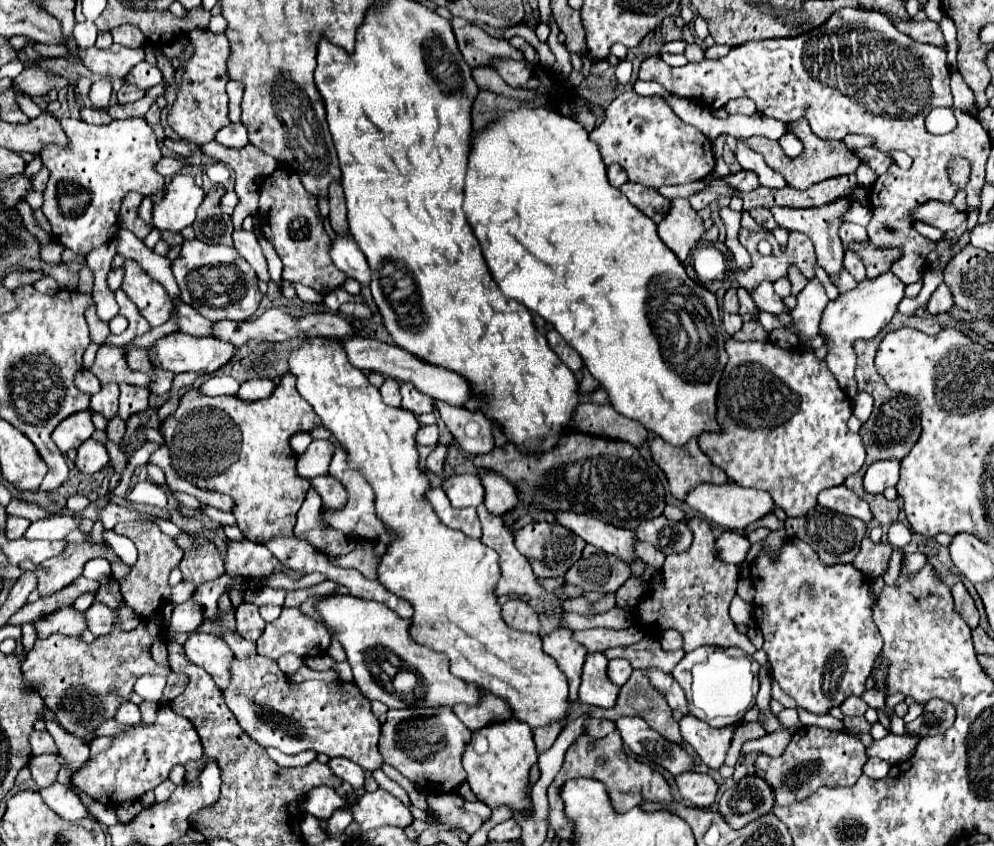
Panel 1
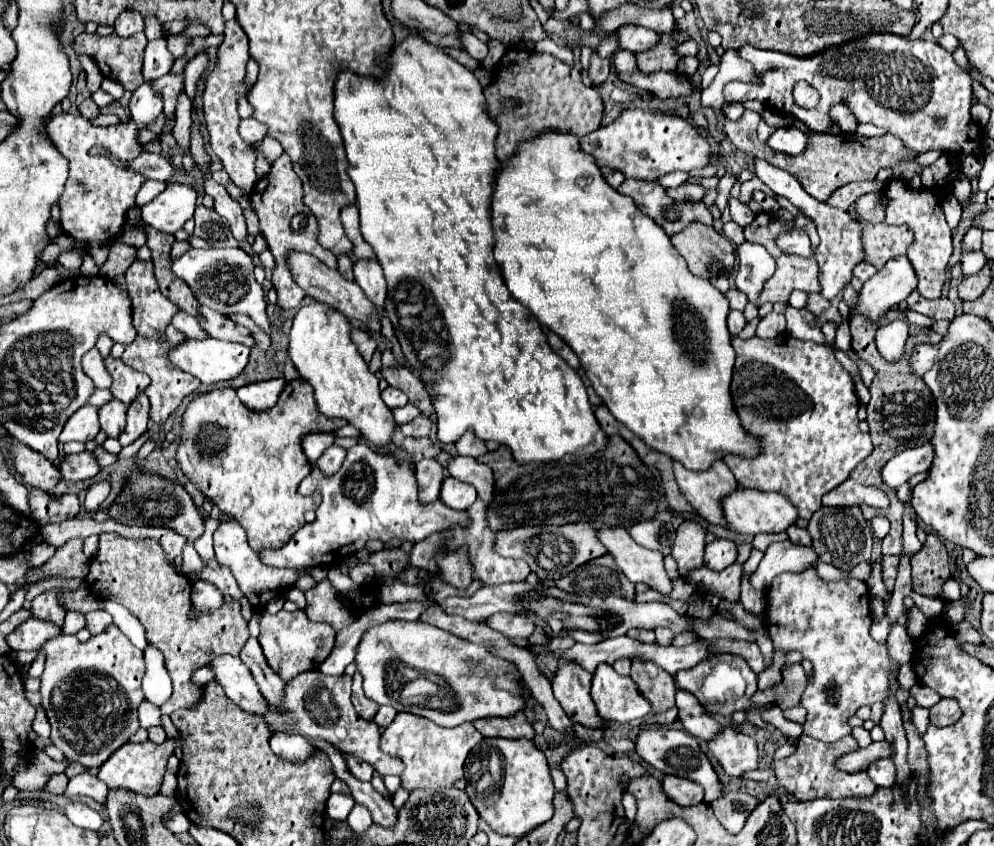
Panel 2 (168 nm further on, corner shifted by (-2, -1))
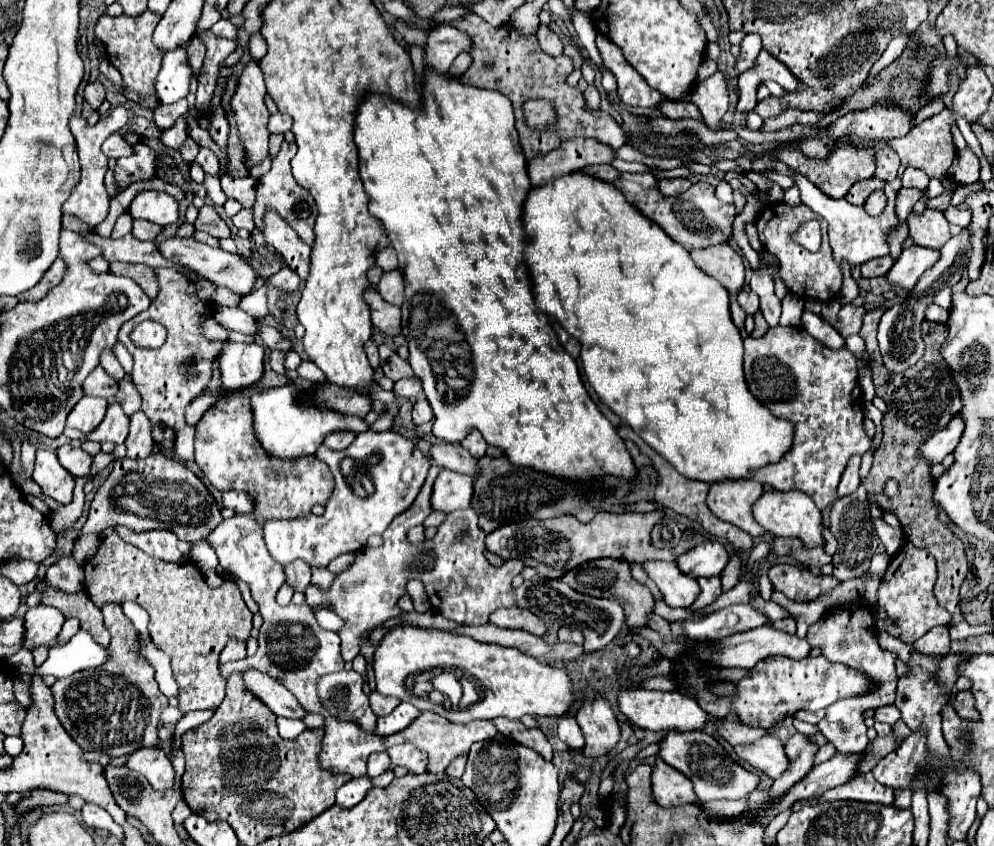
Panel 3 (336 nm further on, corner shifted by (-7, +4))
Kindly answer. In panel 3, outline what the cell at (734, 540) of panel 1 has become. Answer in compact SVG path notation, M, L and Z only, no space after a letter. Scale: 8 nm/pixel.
M703 542L695 548L687 550L679 560L677 566L687 576L717 576L729 562L729 552L721 542Z

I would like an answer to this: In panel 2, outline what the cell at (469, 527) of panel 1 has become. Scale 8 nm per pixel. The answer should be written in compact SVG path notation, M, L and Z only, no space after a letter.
M368 443L350 447L336 475L324 475L314 465L310 475L300 483L299 492L307 496L314 491L322 493L322 505L316 509L316 521L298 529L286 545L260 551L258 555L264 565L296 569L302 577L306 571L312 571L312 567L334 565L340 557L350 557L354 551L360 551L368 539L380 539L382 543L390 539L418 543L436 531L446 531L452 525L466 525L470 521L466 511L454 511L440 501L430 505L418 503L414 469L396 455L376 451Z

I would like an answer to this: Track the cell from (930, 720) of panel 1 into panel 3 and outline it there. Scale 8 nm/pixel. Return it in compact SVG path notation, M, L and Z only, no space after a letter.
M969 690L957 692L955 698L953 698L953 708L955 708L955 712L957 712L961 718L965 718L965 720L977 718L977 710L975 710L973 704L975 704L975 700L973 700L973 694L971 694Z

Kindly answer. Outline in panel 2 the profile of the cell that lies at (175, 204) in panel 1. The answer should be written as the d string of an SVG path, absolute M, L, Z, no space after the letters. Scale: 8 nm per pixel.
M168 183L168 187L142 207L142 221L162 233L176 233L194 217L196 191L190 185Z

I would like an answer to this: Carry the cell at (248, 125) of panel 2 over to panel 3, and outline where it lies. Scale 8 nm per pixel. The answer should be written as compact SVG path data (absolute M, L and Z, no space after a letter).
M273 114L273 116L269 116L269 122L267 122L267 130L271 132L271 134L283 134L283 132L287 132L289 128L291 128L291 116L287 116L287 114Z

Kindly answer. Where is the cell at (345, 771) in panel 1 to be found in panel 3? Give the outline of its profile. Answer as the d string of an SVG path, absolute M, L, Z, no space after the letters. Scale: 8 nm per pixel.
M377 752L377 754L371 754L371 756L367 758L367 776L369 776L369 778L379 776L379 774L383 774L389 766L391 766L391 762L389 762L387 752Z

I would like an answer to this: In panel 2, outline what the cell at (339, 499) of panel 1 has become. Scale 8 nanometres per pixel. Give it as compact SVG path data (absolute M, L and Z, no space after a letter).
M332 445L332 447L326 449L326 451L322 453L322 457L318 459L318 467L320 467L326 475L332 475L332 473L336 473L336 471L340 469L340 463L344 461L344 457L346 457L346 449L342 449L342 447L338 447L338 445Z

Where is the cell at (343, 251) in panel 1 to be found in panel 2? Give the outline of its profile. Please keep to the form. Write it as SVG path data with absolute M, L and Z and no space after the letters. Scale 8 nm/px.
M356 261L354 263L354 279L376 307L384 307L386 279L384 279L382 267L378 261Z

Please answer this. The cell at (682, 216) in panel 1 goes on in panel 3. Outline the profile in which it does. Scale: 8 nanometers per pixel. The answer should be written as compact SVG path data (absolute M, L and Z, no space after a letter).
M727 242L707 248L695 248L691 250L691 258L705 274L719 280L731 294L737 294L741 290L745 282L743 258Z

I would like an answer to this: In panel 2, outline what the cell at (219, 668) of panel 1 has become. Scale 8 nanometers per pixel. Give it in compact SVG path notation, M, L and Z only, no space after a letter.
M220 655L214 657L208 665L216 673L216 681L238 707L248 713L260 713L264 707L268 707L264 695L260 695L260 689L256 687L256 681L252 679L250 669L240 661L240 657Z

